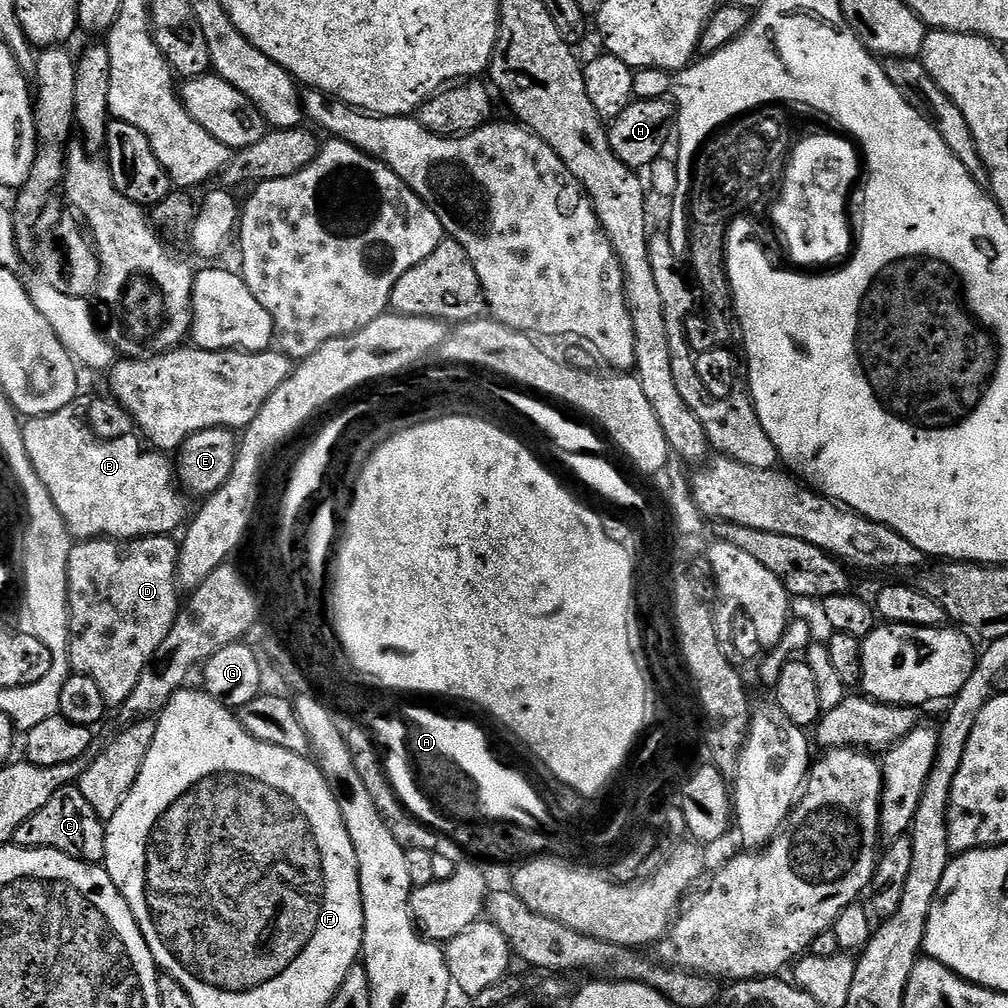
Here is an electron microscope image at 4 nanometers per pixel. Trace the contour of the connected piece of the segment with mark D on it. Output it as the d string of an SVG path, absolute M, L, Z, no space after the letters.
M171 535L142 536L138 540L97 538L73 543L70 550L70 562L68 563L68 662L73 673L89 676L94 678L94 682L98 682L98 690L102 690L102 698L109 709L119 709L120 705L126 702L126 698L130 698L131 692L134 691L134 685L138 683L138 678L142 675L142 670L146 670L146 662L150 662L150 658L154 658L154 650L158 650L158 646L162 646L162 642L166 642L166 634L170 634L170 630L176 624L176 614L182 607L182 596L176 582L176 559L180 549L177 541L175 539L172 541L172 539Z

